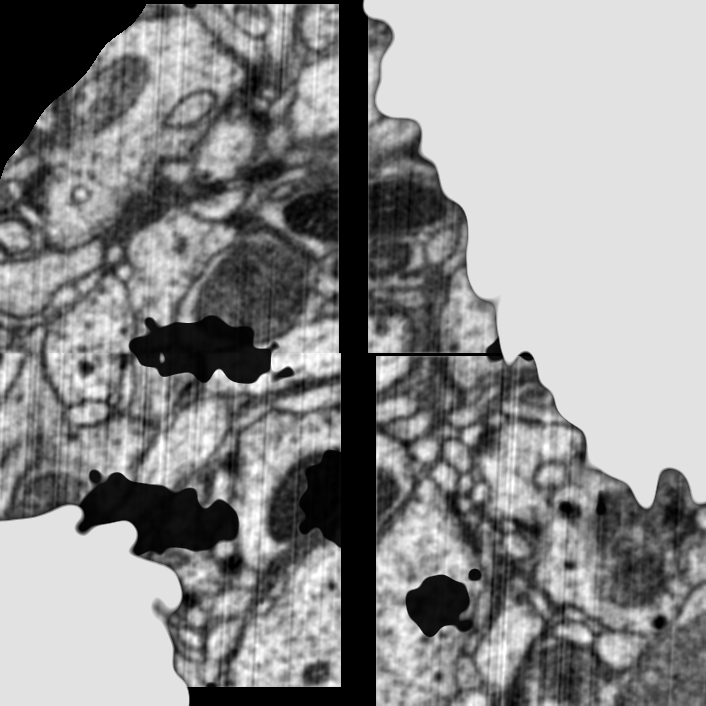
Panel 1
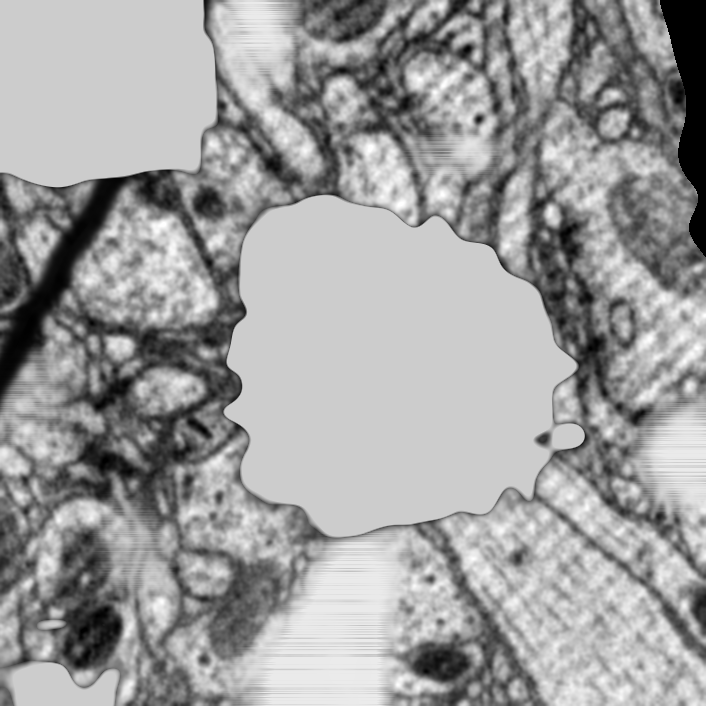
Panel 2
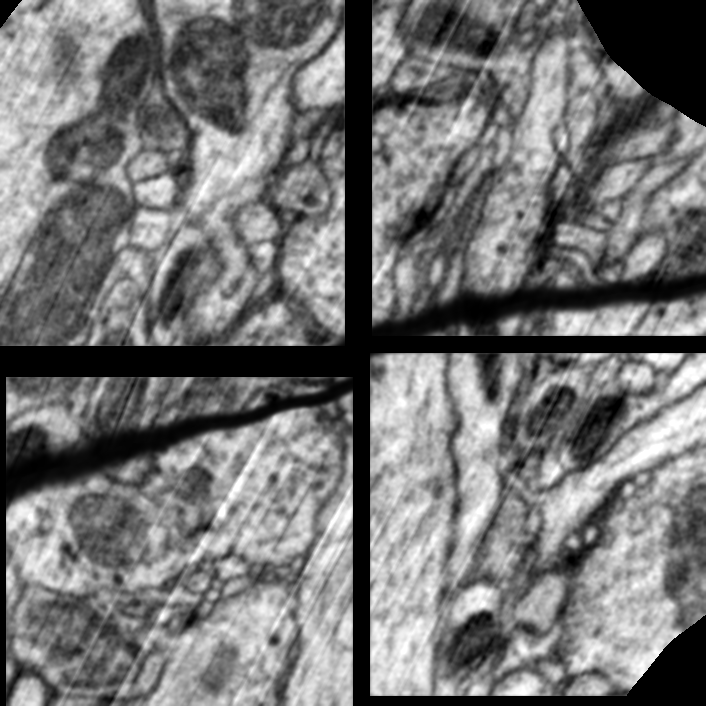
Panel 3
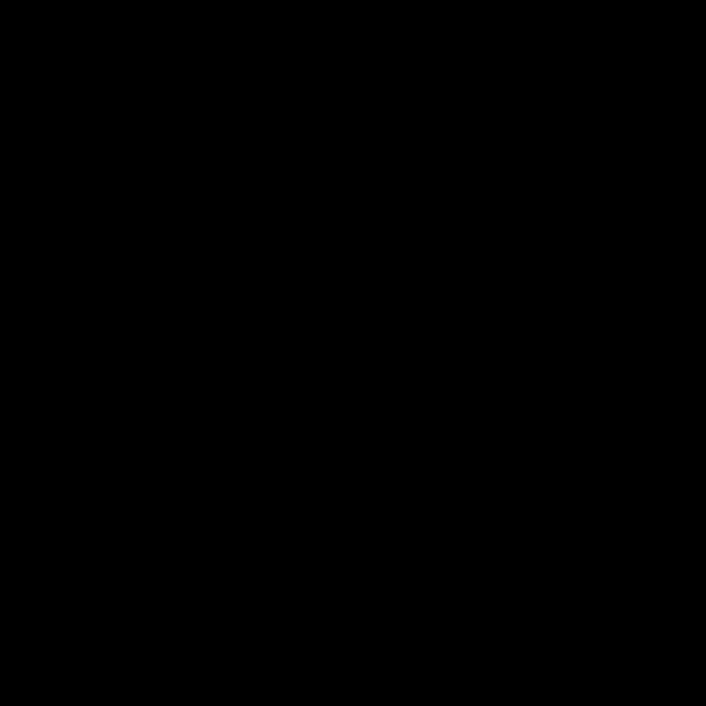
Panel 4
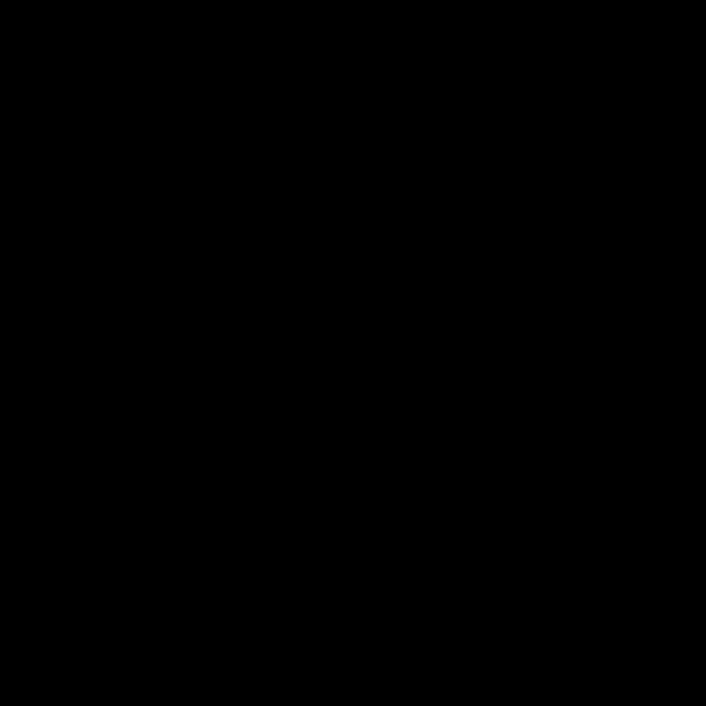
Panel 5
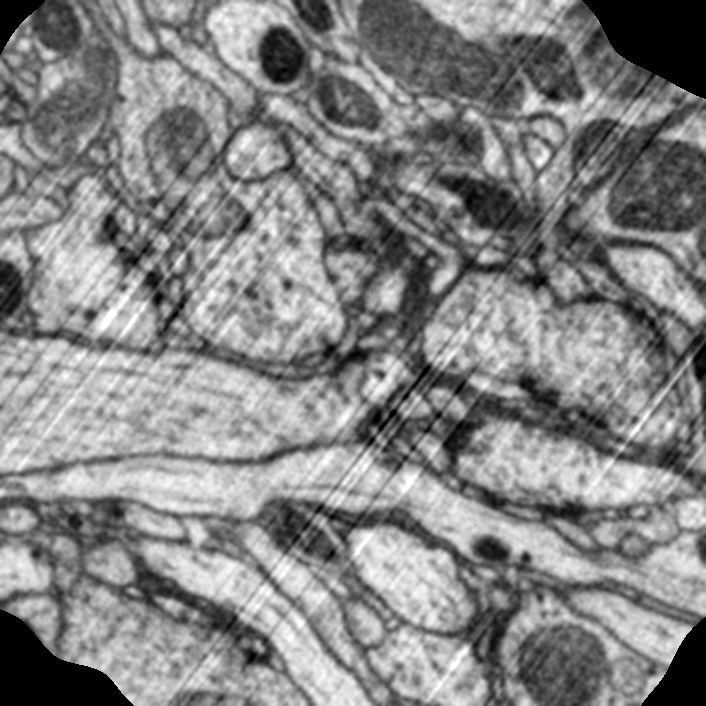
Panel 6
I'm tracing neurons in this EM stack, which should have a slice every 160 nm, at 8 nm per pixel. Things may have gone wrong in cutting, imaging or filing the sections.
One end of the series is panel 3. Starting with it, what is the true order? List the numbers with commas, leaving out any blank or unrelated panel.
3, 6, 2, 1

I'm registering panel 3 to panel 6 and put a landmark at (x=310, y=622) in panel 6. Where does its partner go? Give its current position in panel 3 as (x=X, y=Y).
(x=613, y=440)

